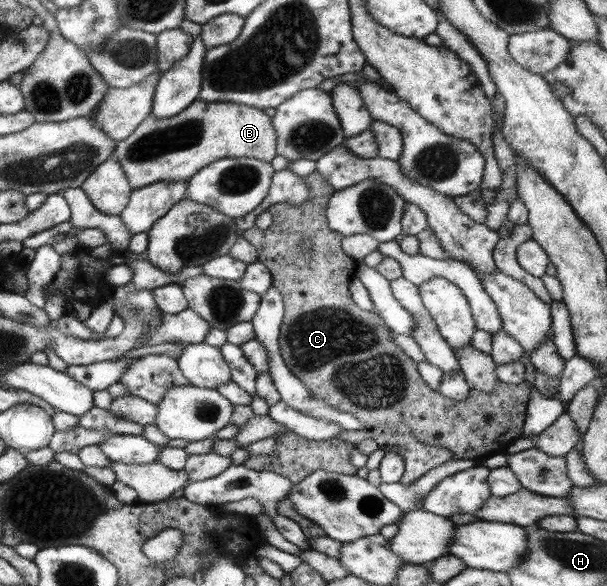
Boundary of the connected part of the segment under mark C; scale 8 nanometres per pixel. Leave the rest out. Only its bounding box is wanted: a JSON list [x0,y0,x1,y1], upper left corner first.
[242,169,530,460]

